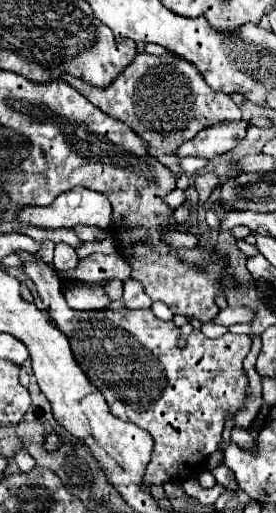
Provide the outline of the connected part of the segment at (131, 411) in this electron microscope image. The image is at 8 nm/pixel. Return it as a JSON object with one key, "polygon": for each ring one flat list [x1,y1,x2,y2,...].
{"polygon":[[19,251,19,259,23,261,23,269,27,277,35,283,43,307,49,309,55,325,67,335,73,355,91,383,103,393,109,409,115,417,123,421,131,421,155,439,151,463,145,473,147,485,163,485,165,481,185,481,187,477,197,475,197,471,205,465,207,457,217,451,221,443,221,431,227,413,237,413,243,407,247,397,247,375,243,371,243,359,251,349,251,339,247,335,225,333,217,339,203,337,201,331,193,331,187,337,187,343,179,347,181,329,175,327,173,321,161,321,153,315,151,309,141,311,75,311,67,307,61,295,61,279,55,269,41,261,39,255]]}

